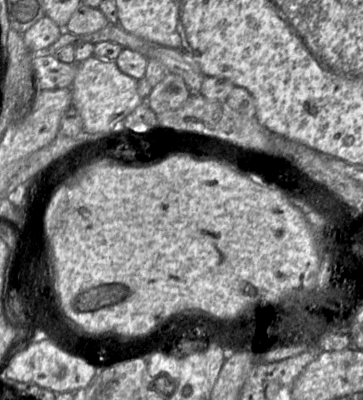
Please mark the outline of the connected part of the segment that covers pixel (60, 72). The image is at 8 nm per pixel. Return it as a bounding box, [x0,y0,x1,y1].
[33,54,77,91]

